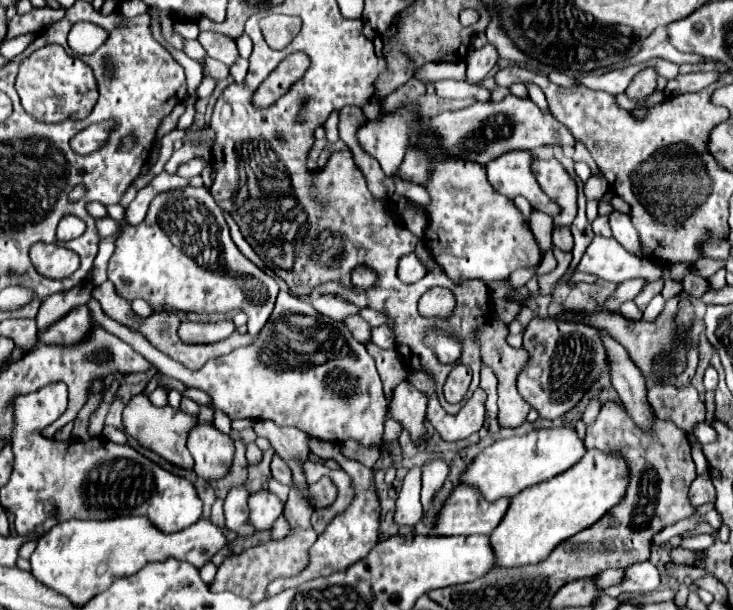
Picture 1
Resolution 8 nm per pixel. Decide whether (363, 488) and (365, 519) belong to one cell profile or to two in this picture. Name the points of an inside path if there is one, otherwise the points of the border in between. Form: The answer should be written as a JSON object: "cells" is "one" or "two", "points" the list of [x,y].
{"cells":"one","points":[[358,518]]}

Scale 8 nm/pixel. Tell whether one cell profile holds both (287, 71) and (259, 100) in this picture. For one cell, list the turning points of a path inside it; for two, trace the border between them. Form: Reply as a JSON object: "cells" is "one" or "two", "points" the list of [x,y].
{"cells":"one","points":[[263,92]]}

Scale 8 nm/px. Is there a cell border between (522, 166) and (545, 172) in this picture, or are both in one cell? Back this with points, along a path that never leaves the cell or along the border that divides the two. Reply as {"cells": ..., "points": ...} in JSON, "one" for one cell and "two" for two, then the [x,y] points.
{"cells":"two","points":[[534,156],[532,172],[536,176],[537,183],[561,208],[561,214],[558,217],[553,217]]}

